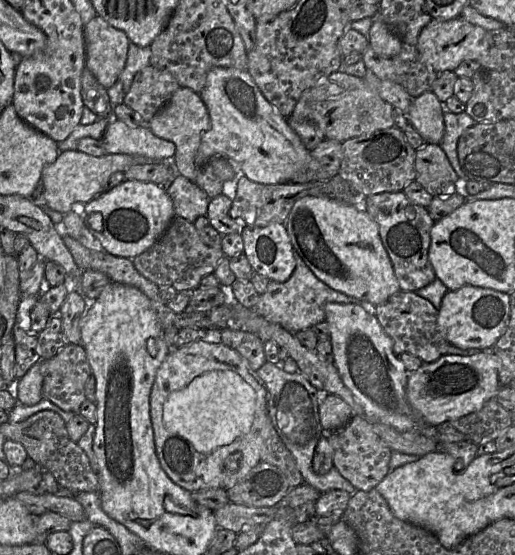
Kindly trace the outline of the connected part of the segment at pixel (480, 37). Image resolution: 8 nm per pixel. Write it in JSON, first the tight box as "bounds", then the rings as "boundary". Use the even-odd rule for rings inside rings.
{"bounds":[415,17,493,74],"boundary":[[[461,17],[450,20],[432,19],[420,32],[415,47],[420,59],[439,74],[454,71],[462,62],[477,60],[493,46],[491,31]]]}

